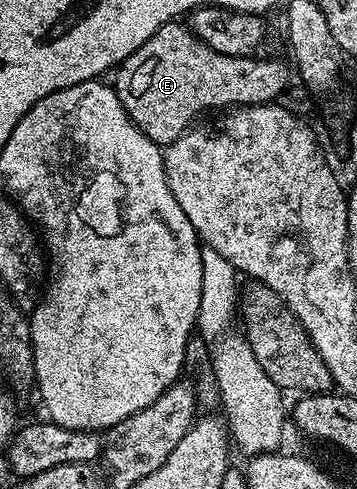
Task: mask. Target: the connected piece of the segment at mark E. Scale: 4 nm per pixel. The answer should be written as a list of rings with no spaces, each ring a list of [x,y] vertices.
[[[175,21],[172,23],[166,23],[160,29],[156,29],[156,33],[152,33],[152,37],[148,37],[148,41],[144,41],[144,45],[140,45],[140,49],[136,49],[136,53],[132,53],[122,63],[119,63],[116,68],[116,74],[118,76],[112,79],[112,86],[114,91],[120,97],[120,101],[124,105],[124,109],[128,113],[128,117],[132,117],[132,121],[139,129],[148,136],[153,143],[159,145],[168,145],[172,141],[176,141],[182,136],[183,133],[190,130],[192,124],[195,122],[194,119],[197,115],[205,113],[209,107],[218,107],[214,109],[229,109],[231,107],[251,107],[254,103],[273,103],[279,98],[278,94],[285,89],[290,83],[290,73],[292,77],[292,71],[289,67],[285,67],[278,59],[258,59],[259,57],[247,57],[241,59],[240,57],[228,57],[224,53],[216,53],[206,44],[202,39],[199,39],[193,31],[190,30],[189,26],[185,22]]]

